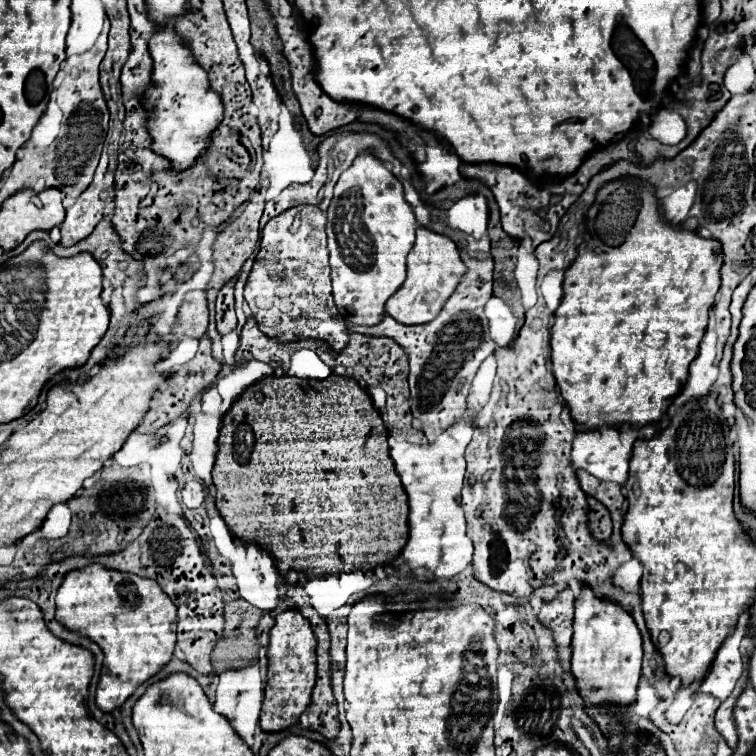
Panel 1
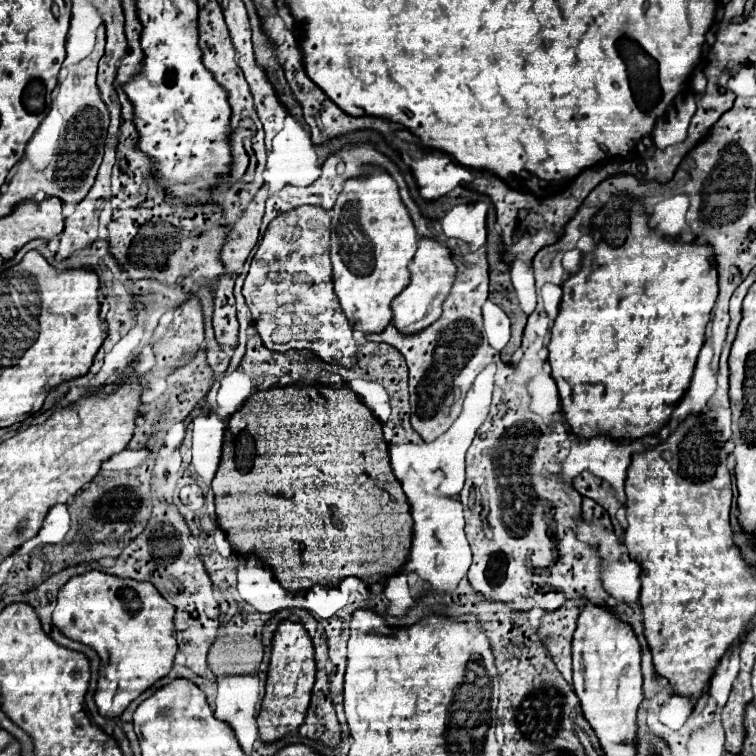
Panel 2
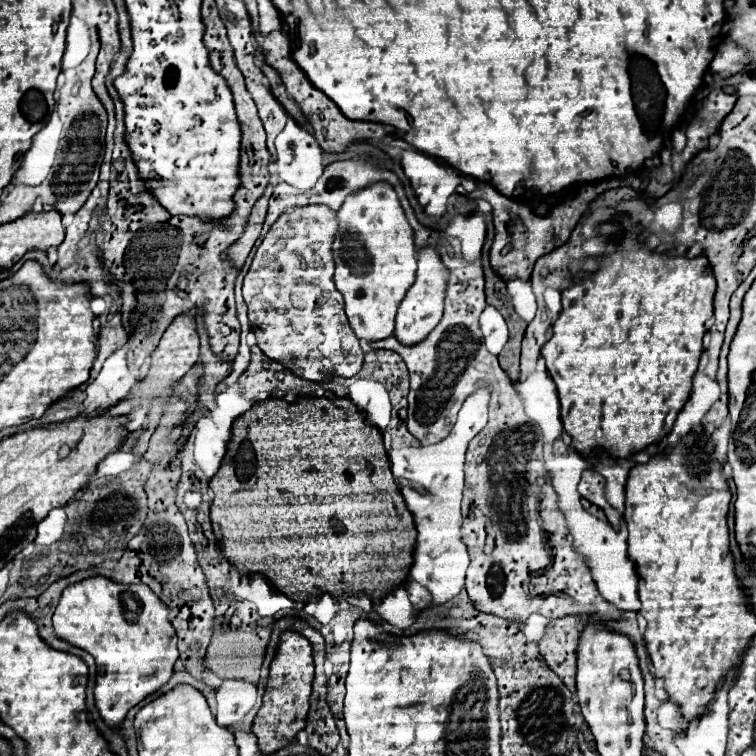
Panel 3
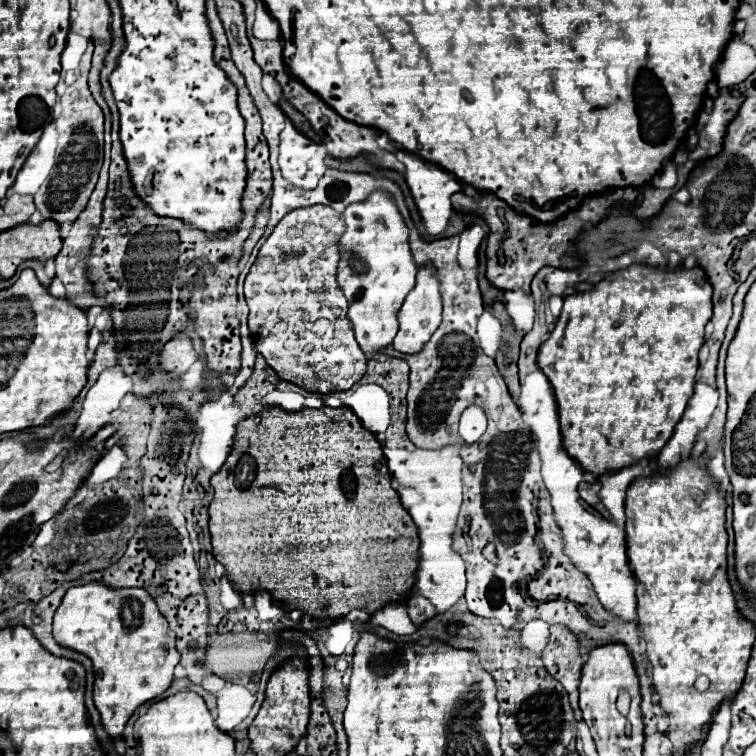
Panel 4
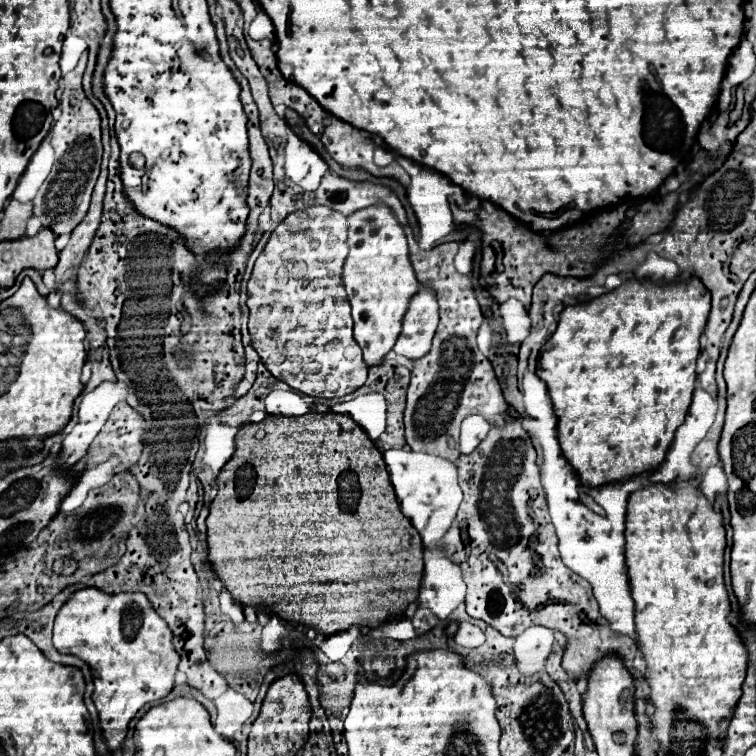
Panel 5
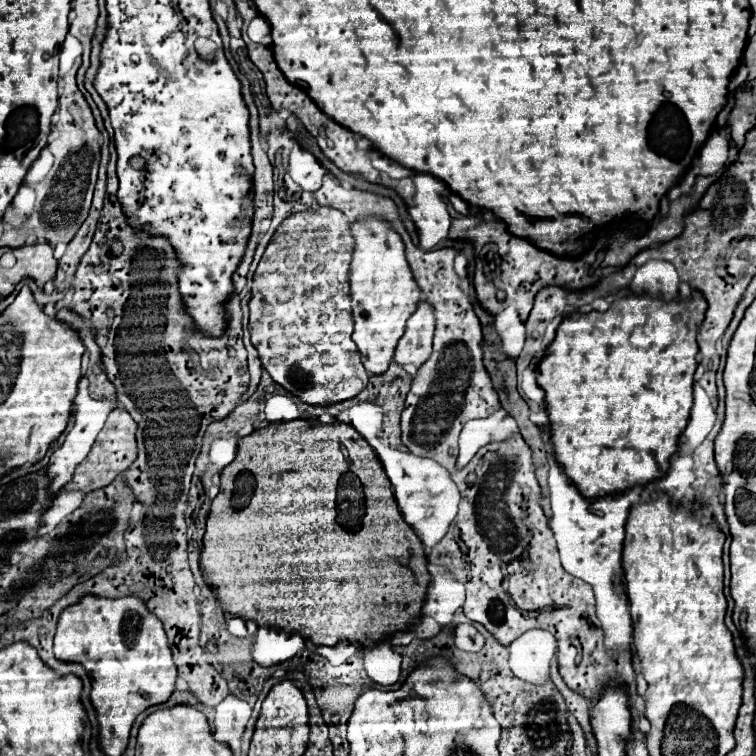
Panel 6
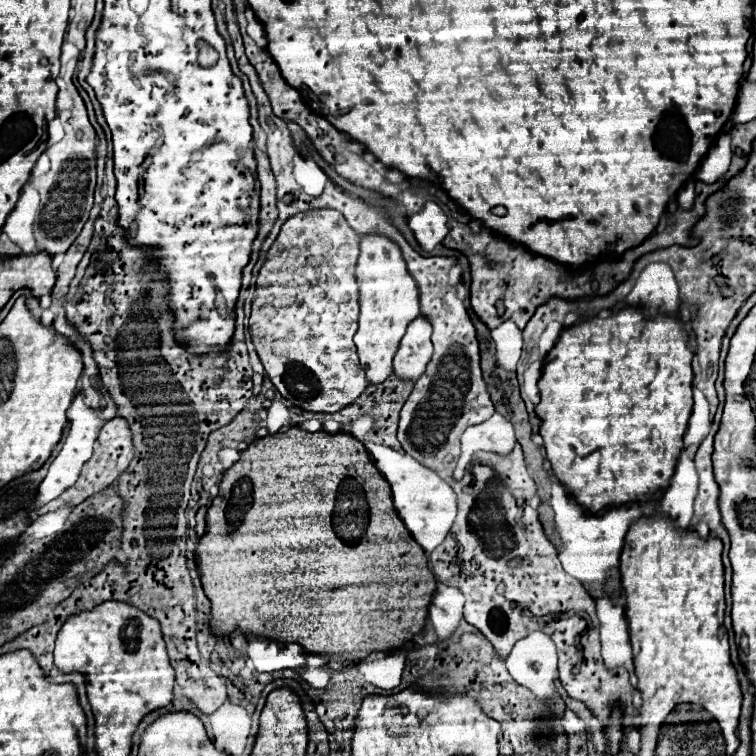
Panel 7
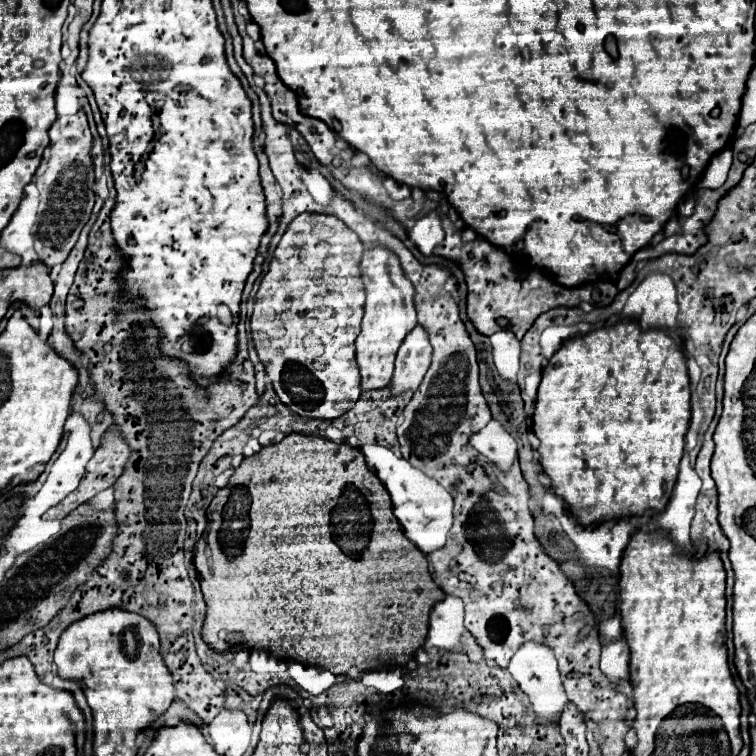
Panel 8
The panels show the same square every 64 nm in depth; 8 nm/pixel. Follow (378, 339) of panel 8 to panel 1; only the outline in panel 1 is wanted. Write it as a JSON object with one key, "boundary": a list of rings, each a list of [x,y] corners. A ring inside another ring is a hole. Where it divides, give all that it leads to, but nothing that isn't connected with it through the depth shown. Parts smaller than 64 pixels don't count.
{"boundary":[[[362,152],[354,164],[342,172],[326,216],[336,306],[350,324],[376,326],[382,322],[386,300],[406,280],[406,256],[416,238],[418,224],[410,204],[404,200],[402,184],[384,162],[370,152]]]}

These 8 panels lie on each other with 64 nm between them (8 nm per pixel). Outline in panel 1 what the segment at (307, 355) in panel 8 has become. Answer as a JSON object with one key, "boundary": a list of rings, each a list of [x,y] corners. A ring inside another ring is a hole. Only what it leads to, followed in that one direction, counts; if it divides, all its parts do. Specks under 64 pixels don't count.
{"boundary":[[[318,206],[290,208],[264,226],[260,250],[244,286],[244,300],[268,338],[278,338],[282,344],[322,340],[336,354],[348,346],[350,332],[332,298],[326,214]]]}

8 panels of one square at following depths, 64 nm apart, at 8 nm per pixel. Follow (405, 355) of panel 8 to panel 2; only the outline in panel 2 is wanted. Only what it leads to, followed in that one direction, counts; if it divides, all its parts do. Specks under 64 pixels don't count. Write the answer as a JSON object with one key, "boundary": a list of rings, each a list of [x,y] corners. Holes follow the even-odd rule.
{"boundary":[[[422,238],[418,242],[418,250],[416,250],[414,260],[410,264],[410,272],[412,272],[412,282],[392,302],[394,324],[406,336],[412,336],[412,334],[418,334],[418,332],[426,330],[430,324],[434,324],[440,318],[442,304],[444,304],[444,300],[446,300],[446,296],[452,288],[452,282],[454,282],[456,266],[452,264],[450,252],[444,248],[444,244],[440,244],[436,240]]]}

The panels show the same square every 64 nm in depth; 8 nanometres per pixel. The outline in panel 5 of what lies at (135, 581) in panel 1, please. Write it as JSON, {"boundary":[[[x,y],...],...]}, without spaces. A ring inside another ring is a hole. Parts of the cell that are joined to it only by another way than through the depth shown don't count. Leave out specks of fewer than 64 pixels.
{"boundary":[[[84,588],[60,608],[54,622],[54,648],[60,654],[74,654],[84,660],[94,676],[94,706],[100,714],[104,740],[116,752],[136,712],[170,694],[180,656],[172,648],[172,632],[150,608],[142,592],[108,596],[98,588]]]}

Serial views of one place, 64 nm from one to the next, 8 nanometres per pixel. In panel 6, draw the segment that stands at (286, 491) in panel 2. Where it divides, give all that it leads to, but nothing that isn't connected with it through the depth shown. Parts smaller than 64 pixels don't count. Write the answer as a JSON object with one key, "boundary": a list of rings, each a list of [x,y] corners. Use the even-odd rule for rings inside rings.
{"boundary":[[[292,420],[282,424],[268,424],[264,430],[256,430],[238,444],[238,454],[232,464],[222,470],[220,476],[220,494],[212,500],[208,520],[206,520],[206,534],[204,534],[204,548],[200,552],[200,568],[204,572],[204,580],[208,586],[216,590],[216,600],[220,608],[228,612],[232,618],[242,618],[244,622],[256,622],[258,626],[276,628],[288,634],[298,632],[304,640],[314,642],[316,646],[336,646],[338,642],[366,646],[366,640],[380,642],[396,632],[410,630],[420,616],[430,574],[428,574],[428,560],[424,546],[420,544],[418,536],[404,524],[400,510],[396,508],[392,486],[388,484],[388,476],[380,468],[374,450],[370,444],[348,424],[316,424],[310,426],[306,420]]]}

